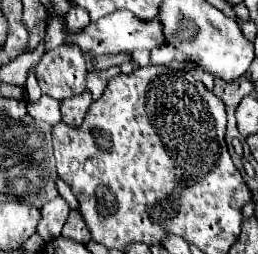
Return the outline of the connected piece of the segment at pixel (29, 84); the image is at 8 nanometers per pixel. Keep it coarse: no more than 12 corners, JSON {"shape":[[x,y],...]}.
{"shape":[[33,70],[26,80],[29,99],[37,101],[42,95]]}

